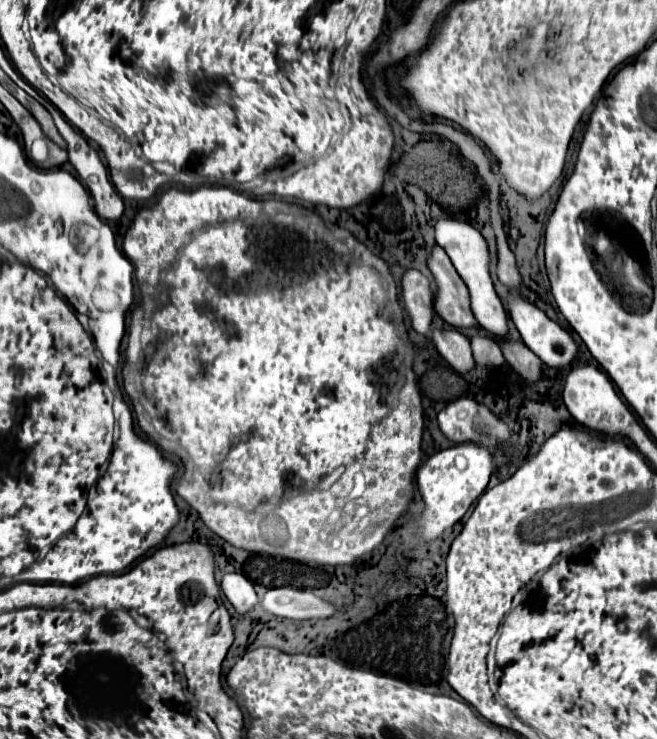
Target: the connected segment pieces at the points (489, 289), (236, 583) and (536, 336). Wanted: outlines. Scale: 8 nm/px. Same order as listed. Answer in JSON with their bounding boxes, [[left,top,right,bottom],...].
[[435,215,509,339],[221,573,259,615],[509,293,577,369]]

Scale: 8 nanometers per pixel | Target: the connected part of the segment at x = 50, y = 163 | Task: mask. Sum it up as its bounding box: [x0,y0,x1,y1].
[41,141,67,169]

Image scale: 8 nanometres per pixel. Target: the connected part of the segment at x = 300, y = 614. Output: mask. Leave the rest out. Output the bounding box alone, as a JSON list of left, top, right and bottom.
[261,587,335,621]

